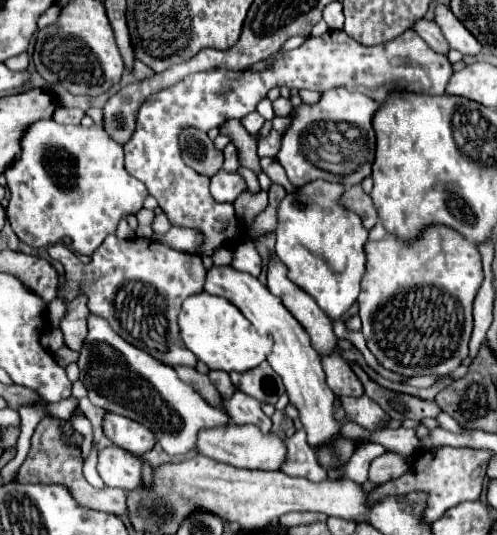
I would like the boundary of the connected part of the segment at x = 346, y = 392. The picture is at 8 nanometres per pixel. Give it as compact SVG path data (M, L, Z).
M338 351L328 357L322 357L322 365L324 365L328 387L334 391L334 395L338 399L364 395L364 387L362 387L360 379L354 375L350 365L338 355Z

